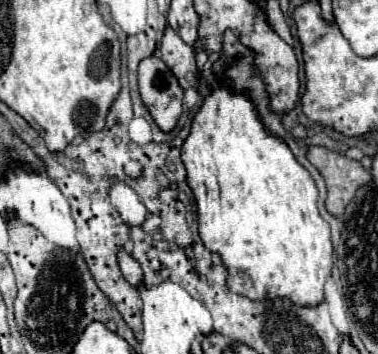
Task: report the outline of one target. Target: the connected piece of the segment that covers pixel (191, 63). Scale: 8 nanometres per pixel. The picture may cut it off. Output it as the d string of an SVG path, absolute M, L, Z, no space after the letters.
M165 28L165 34L159 44L161 60L175 72L175 78L183 88L191 88L197 84L197 64L195 50L187 46L173 28Z

